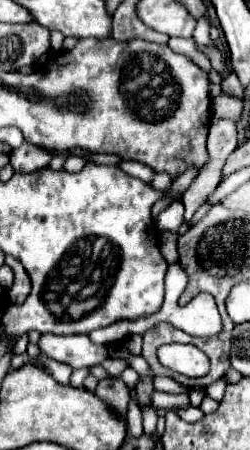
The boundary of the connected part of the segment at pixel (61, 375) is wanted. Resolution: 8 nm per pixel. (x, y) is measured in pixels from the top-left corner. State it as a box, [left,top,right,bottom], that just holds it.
[37,357,71,385]

